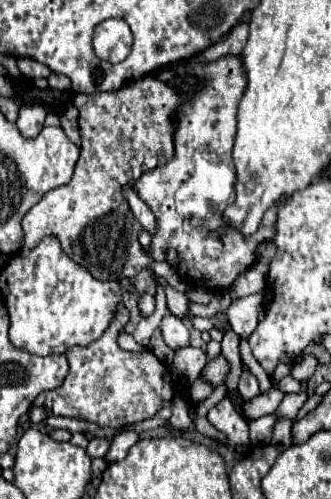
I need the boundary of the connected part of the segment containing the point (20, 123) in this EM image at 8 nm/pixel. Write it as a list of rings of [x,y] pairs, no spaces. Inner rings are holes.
[[[25,105],[19,111],[19,119],[17,119],[17,127],[21,131],[21,135],[25,139],[33,139],[37,137],[37,133],[41,133],[43,123],[45,123],[45,109],[41,105]]]

